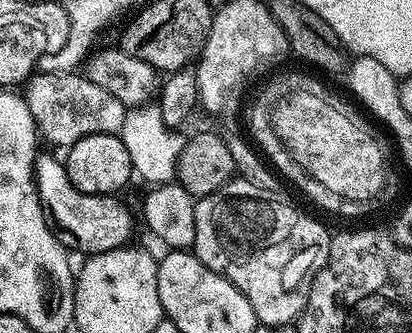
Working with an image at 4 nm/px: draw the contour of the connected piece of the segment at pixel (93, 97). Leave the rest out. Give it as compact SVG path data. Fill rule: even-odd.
M36 71L26 82L25 100L32 112L38 136L51 145L69 147L85 135L113 133L119 135L128 113L128 107L96 83L91 83L82 72L44 73Z

